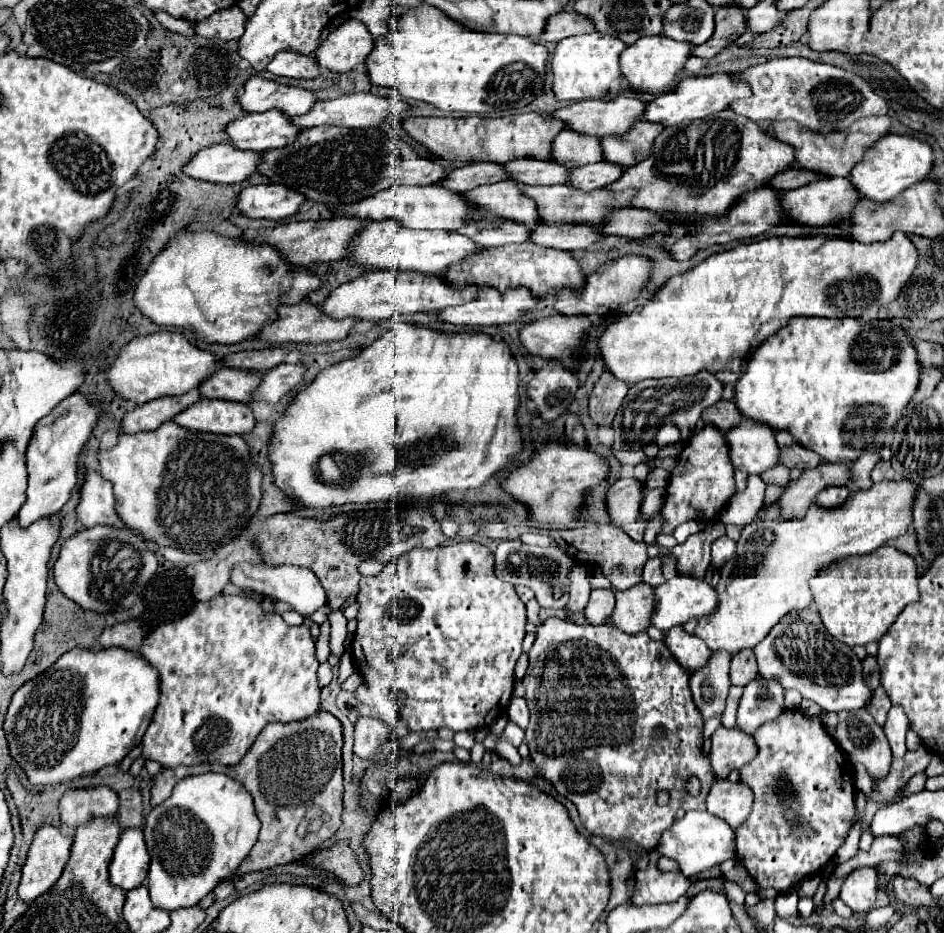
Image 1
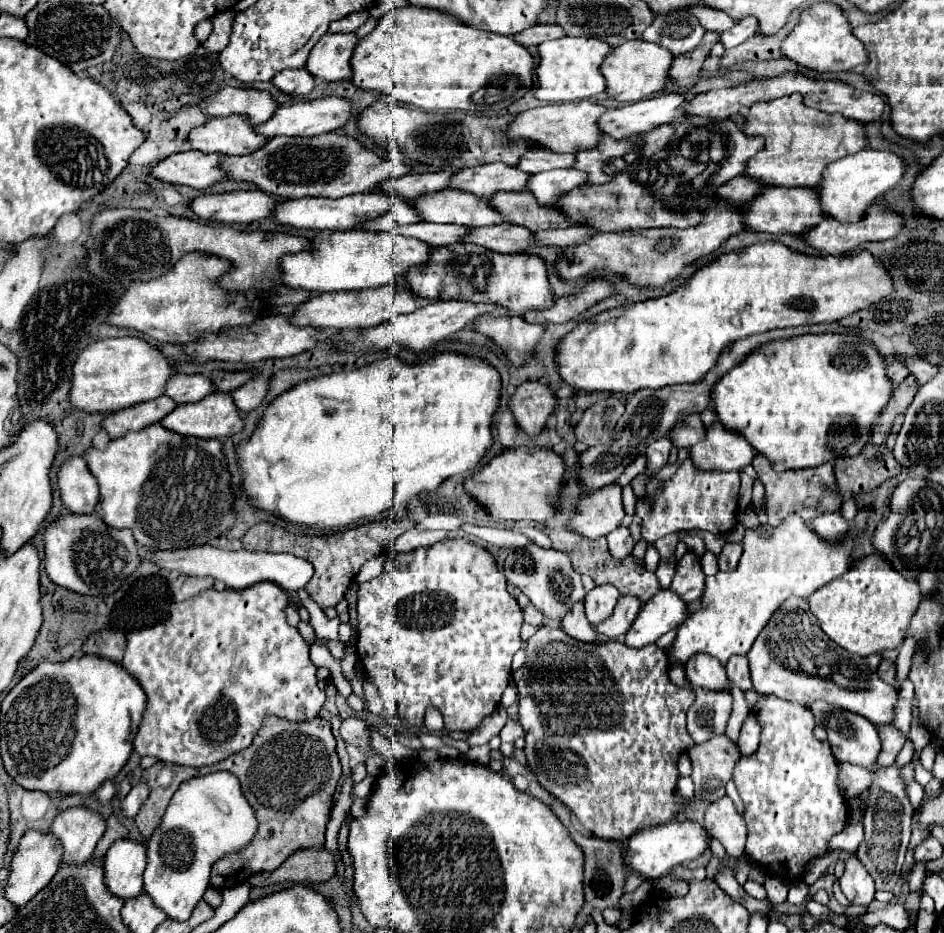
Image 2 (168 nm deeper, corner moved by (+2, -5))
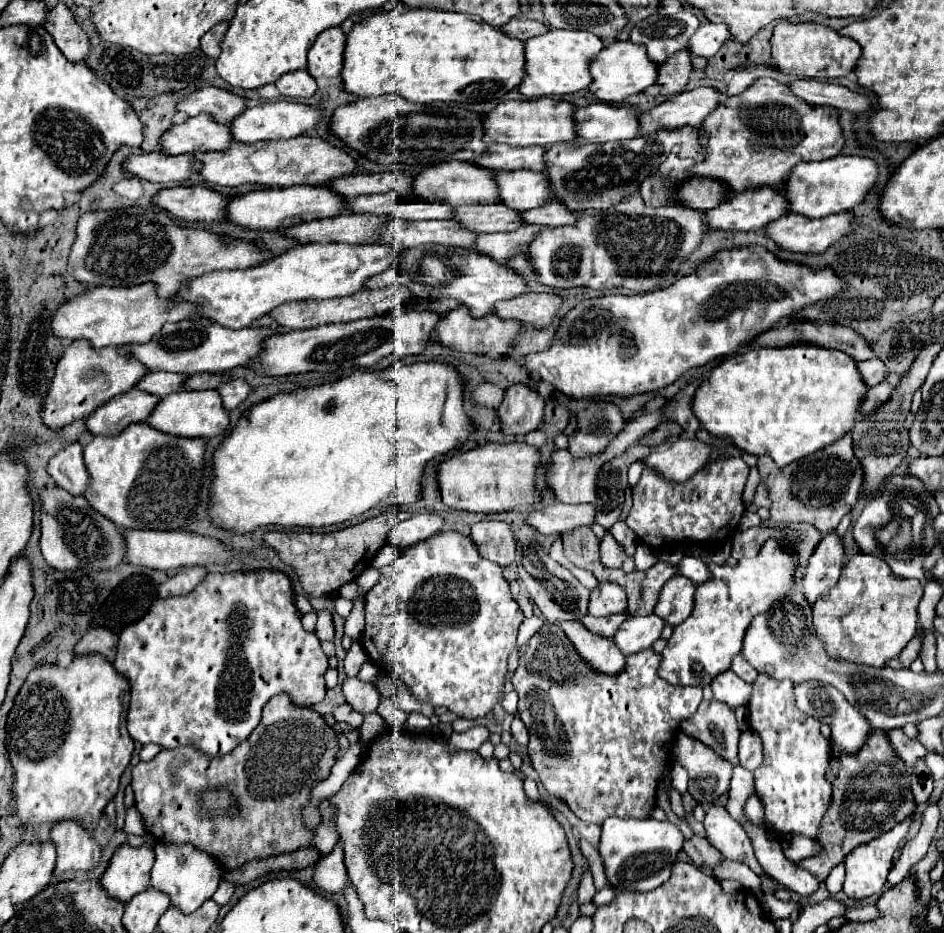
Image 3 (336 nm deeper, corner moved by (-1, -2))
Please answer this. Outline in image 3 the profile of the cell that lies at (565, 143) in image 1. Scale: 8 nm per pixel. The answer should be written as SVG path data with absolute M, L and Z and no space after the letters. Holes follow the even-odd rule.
M492 143L488 147L488 157L482 157L476 163L494 171L516 171L516 169L544 171L546 149L544 147L510 147L510 145Z

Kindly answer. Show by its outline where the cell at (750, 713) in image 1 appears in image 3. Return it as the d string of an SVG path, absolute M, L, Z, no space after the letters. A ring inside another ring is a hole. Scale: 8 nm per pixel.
M748 729L740 737L740 765L754 771L762 761L762 741L756 731Z

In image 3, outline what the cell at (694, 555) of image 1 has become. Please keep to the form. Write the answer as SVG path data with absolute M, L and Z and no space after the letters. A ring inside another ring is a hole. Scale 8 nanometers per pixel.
M674 575L670 581L666 581L654 613L664 617L666 623L678 625L694 609L694 589L696 585L690 579Z

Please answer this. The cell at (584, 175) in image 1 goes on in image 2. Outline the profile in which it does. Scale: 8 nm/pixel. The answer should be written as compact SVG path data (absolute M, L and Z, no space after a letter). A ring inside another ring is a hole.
M565 168L565 170L531 174L527 190L535 196L535 200L541 206L547 206L547 204L551 206L561 198L561 194L567 194L581 184L585 184L585 172L579 172L575 168Z

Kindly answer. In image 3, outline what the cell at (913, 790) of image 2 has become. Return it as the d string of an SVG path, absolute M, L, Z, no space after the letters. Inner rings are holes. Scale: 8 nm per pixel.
M906 819L906 821L900 821L892 831L884 833L882 837L878 839L872 839L870 843L864 843L856 849L852 849L848 853L848 857L844 859L844 865L846 865L846 879L844 879L844 893L854 899L854 901L862 901L862 899L868 899L872 895L876 895L884 883L886 883L886 877L892 869L892 857L894 857L894 851L896 851L896 845L904 839L904 835L908 833L910 825L912 825L914 819Z

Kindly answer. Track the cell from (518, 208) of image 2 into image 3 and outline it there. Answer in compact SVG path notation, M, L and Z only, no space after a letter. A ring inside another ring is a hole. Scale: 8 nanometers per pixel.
M504 203L492 205L460 205L456 209L456 221L472 231L478 233L498 233L498 231L514 231L524 227L526 221L522 219L520 211L506 207Z

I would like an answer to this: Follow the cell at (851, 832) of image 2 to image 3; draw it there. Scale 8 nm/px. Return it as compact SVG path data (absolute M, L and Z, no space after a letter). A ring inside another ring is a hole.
M792 837L792 841L782 841L782 849L790 861L802 861L824 851L824 847L818 841L808 837Z

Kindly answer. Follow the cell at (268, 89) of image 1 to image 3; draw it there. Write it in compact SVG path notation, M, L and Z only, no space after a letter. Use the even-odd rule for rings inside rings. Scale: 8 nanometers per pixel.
M204 87L200 91L188 93L176 105L180 113L186 113L190 117L200 113L210 113L216 121L226 125L230 125L232 119L244 113L244 107L246 107L246 97L240 97L236 93L218 87Z

